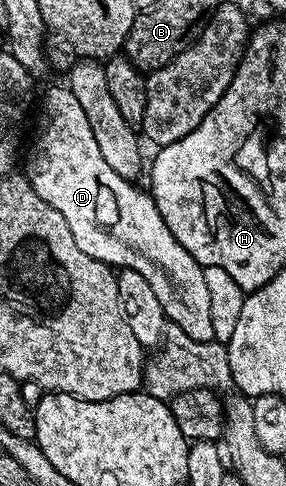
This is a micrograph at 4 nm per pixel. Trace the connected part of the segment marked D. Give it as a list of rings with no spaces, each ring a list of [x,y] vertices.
[[[60,84],[47,90],[42,102],[34,150],[24,169],[25,175],[34,186],[38,198],[54,206],[54,210],[58,210],[58,214],[66,218],[66,226],[70,226],[70,234],[74,234],[74,242],[78,242],[78,247],[90,254],[90,258],[100,260],[113,269],[138,270],[138,274],[142,274],[142,278],[150,282],[158,302],[162,302],[165,317],[171,323],[182,326],[182,331],[190,334],[194,342],[214,340],[214,322],[210,319],[210,293],[206,290],[204,268],[191,254],[182,250],[174,234],[170,234],[170,226],[162,222],[162,214],[158,214],[158,206],[151,195],[107,165],[106,158],[99,152],[98,142],[95,141],[86,114],[67,85]]]

